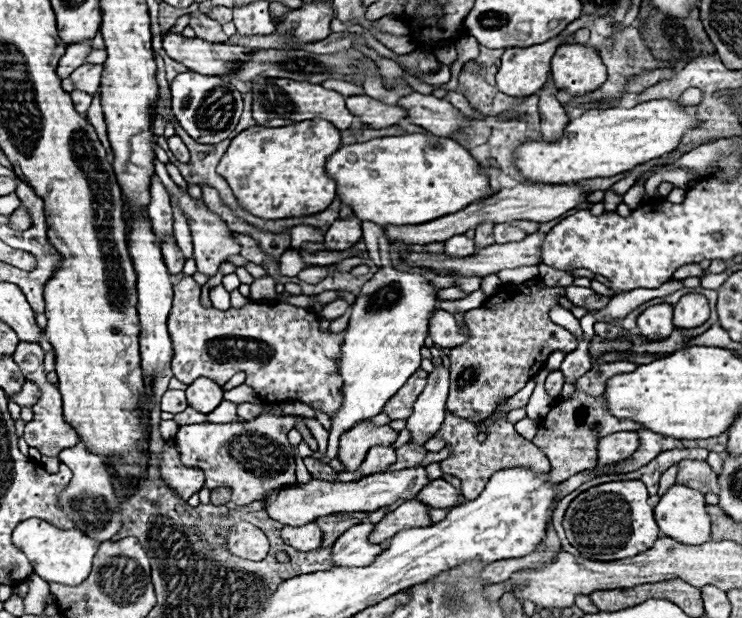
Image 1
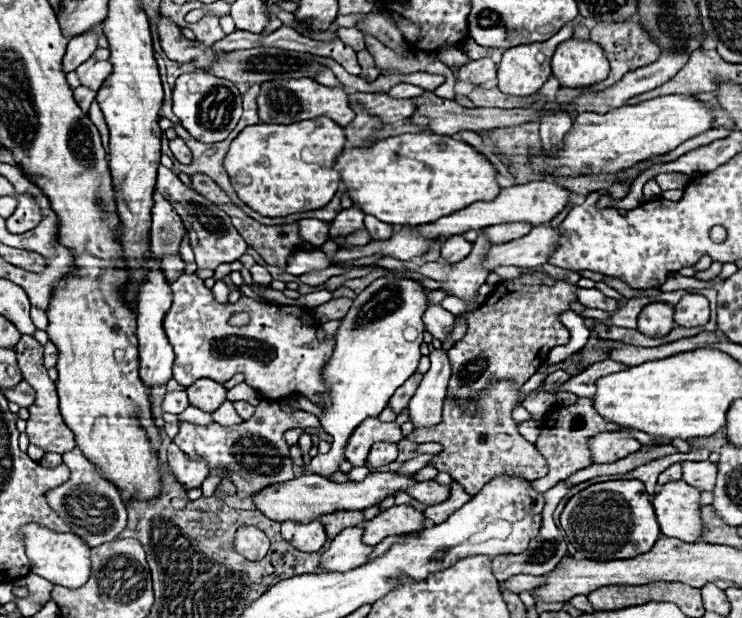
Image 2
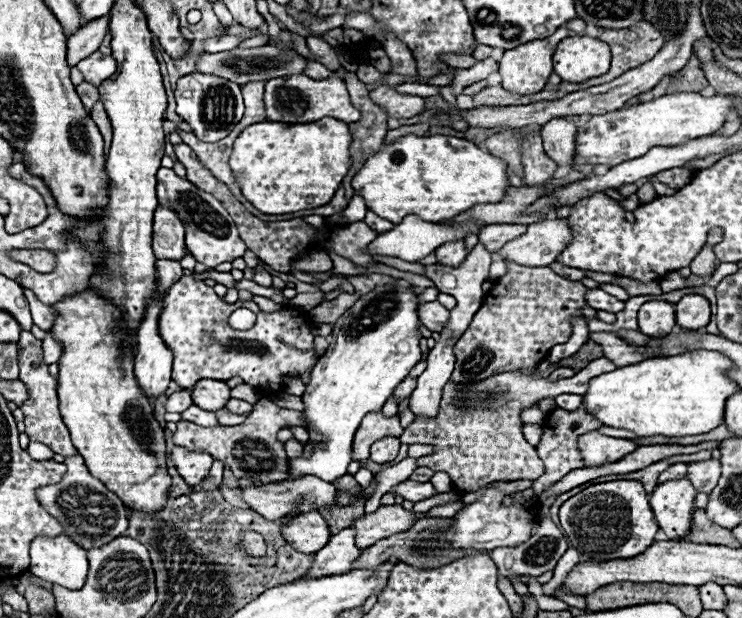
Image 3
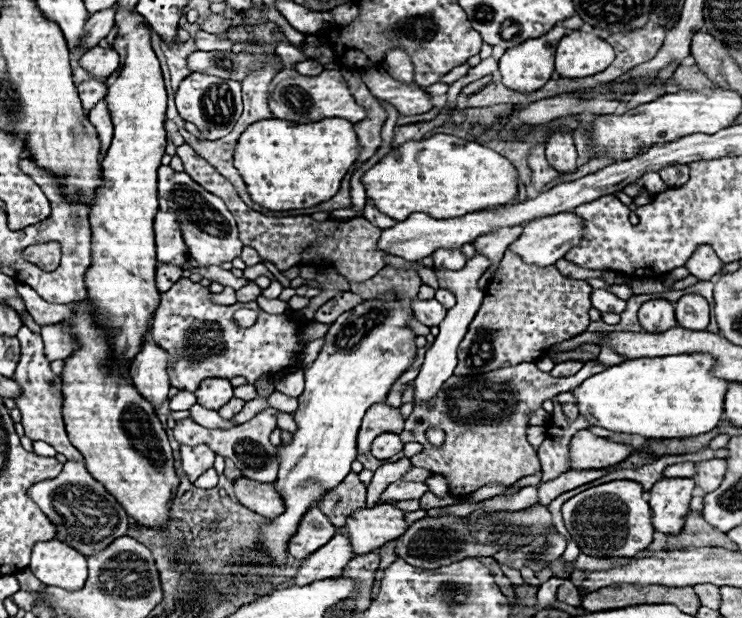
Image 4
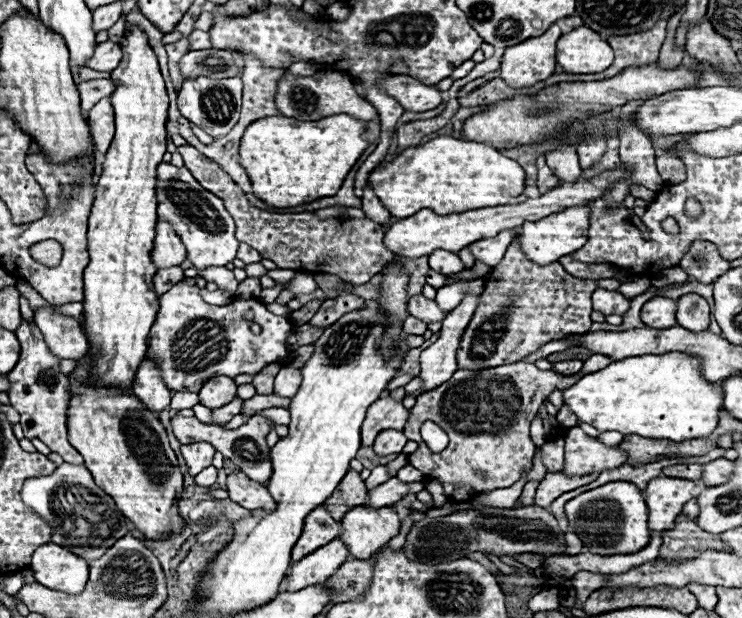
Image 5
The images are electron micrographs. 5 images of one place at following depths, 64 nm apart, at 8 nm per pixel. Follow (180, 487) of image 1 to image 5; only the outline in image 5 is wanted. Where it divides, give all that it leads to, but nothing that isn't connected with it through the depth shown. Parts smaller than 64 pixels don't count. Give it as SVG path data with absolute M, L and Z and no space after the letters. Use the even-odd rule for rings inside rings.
M196 442L196 444L186 444L180 448L182 450L182 456L186 460L186 466L188 466L188 472L192 476L196 476L198 472L202 472L204 468L208 468L212 464L212 458L214 458L214 452L212 446L208 442Z

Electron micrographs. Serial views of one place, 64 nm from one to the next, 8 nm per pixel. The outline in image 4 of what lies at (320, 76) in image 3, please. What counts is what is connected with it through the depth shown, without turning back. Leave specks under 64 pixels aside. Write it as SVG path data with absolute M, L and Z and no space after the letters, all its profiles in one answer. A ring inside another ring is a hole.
M304 60L296 66L296 72L300 72L302 76L318 76L324 68L316 62L316 60Z

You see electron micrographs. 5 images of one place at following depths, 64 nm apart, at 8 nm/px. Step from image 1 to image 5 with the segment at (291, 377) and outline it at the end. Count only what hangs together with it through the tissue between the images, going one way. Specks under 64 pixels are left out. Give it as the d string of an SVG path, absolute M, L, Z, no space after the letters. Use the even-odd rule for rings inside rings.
M184 280L160 296L160 310L150 328L150 352L158 358L162 378L174 392L198 392L208 378L238 374L258 374L270 364L284 364L290 358L286 340L294 324L288 318L270 314L262 302L234 300L226 306L212 306L202 300L200 288ZM246 310L254 310L260 332L254 334L250 324L242 318Z

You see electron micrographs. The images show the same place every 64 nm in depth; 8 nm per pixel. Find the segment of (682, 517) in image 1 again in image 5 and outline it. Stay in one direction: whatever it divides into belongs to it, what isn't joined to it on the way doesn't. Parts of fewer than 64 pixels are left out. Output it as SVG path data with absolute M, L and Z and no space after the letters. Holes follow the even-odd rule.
M654 478L648 482L646 504L650 510L650 528L664 532L676 526L676 518L682 514L684 504L692 498L692 488L696 482L682 478Z

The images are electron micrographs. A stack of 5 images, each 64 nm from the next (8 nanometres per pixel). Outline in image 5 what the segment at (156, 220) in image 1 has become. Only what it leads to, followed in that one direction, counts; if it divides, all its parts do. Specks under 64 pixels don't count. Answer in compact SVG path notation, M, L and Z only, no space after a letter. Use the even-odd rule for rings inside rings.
M158 220L156 224L156 238L152 250L152 262L156 268L170 268L180 266L186 260L186 248L172 228L170 222Z

